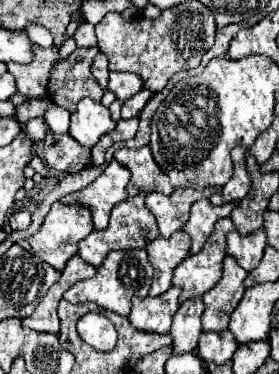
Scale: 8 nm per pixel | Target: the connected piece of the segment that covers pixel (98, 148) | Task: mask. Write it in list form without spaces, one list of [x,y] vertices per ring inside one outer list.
[[[104,136],[104,140],[100,140],[100,142],[92,148],[92,160],[90,160],[92,166],[98,166],[98,164],[104,162],[104,152],[106,152],[106,148],[108,148],[110,144],[112,144],[112,138],[110,138],[110,136]]]

